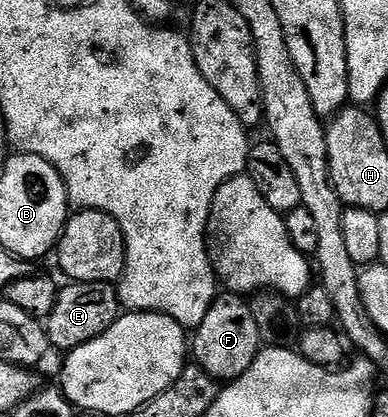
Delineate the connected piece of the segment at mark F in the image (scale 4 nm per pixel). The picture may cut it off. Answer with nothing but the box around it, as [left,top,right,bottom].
[193,296,257,380]

